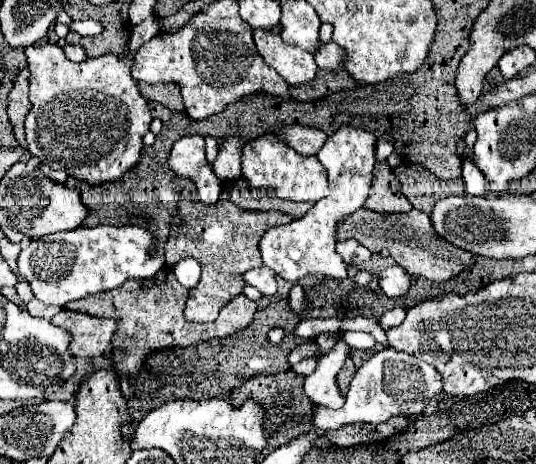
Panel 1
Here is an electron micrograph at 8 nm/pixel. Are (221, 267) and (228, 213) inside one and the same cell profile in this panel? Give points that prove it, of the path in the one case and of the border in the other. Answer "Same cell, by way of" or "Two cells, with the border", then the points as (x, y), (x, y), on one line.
Same cell, by way of (227, 241)

